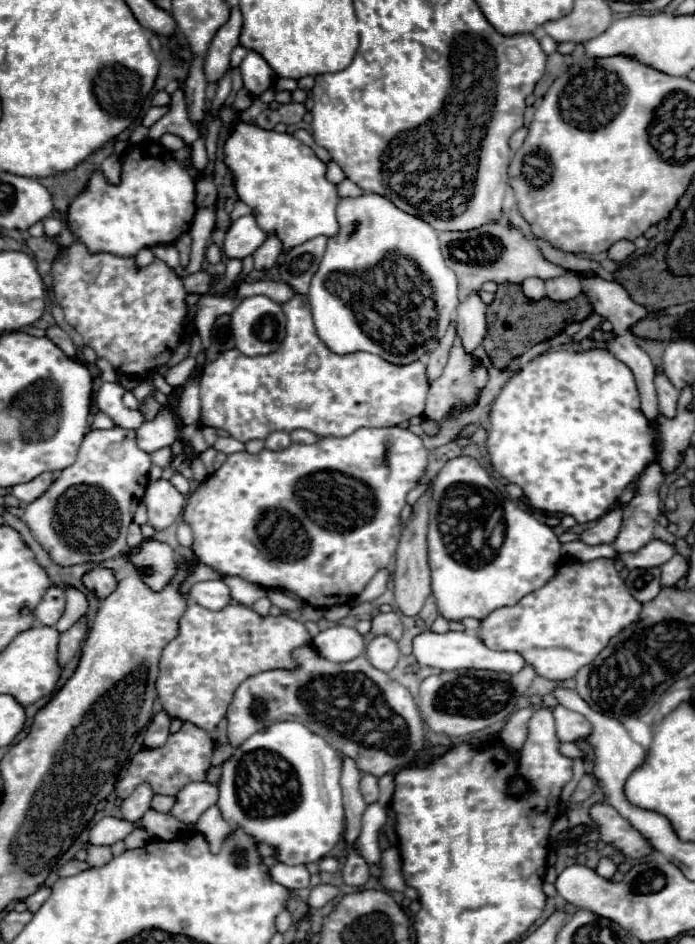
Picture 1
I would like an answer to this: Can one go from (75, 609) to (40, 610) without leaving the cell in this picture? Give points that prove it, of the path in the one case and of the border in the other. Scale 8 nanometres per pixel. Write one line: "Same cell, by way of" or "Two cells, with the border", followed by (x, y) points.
Two cells, with the border (54, 627), (57, 624), (57, 621), (59, 621), (59, 619), (62, 617), (63, 611), (65, 610), (65, 590)

